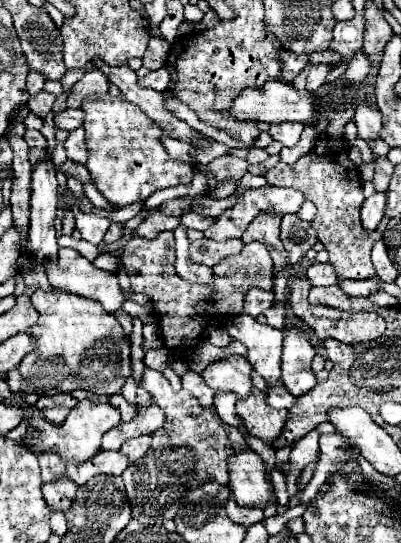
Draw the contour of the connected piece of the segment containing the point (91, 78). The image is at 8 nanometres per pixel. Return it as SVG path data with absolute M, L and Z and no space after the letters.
M92 69L92 71L86 71L84 77L72 87L68 99L66 99L66 105L70 109L78 109L82 99L88 97L88 95L94 95L94 93L108 93L108 79L102 71L98 69Z

